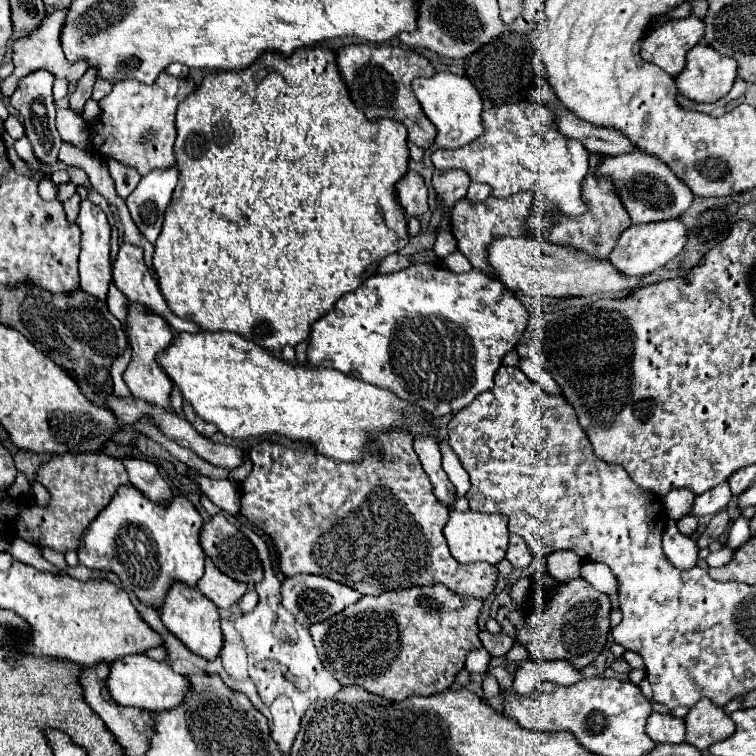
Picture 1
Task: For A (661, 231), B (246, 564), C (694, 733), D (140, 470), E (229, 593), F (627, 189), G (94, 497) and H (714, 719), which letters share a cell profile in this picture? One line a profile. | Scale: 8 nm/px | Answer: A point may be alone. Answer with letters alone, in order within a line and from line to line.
A
B
C H
D
E
F
G

